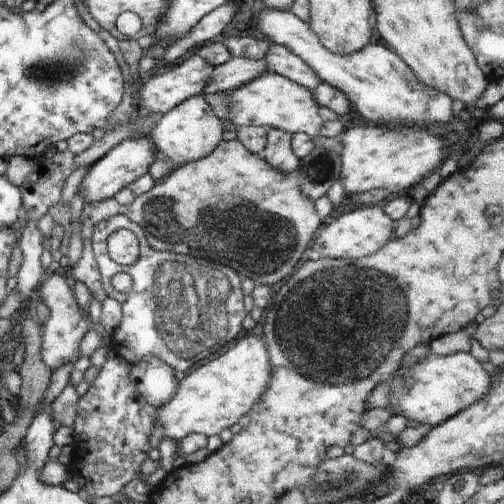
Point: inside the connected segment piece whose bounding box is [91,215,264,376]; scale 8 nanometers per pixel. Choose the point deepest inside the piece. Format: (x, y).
(185, 314)

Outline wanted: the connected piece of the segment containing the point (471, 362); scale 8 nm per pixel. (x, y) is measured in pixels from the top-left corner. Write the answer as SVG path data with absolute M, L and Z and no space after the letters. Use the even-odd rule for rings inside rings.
M454 353L445 357L439 357L430 354L426 359L417 360L412 368L406 368L407 373L391 380L393 393L388 398L391 400L391 406L394 409L394 415L405 416L408 420L420 422L420 424L431 424L433 427L442 424L445 420L452 418L474 403L482 400L482 397L489 392L493 385L493 376L488 375L482 365L468 353ZM407 375L412 375L414 384L410 388L404 386L404 380Z

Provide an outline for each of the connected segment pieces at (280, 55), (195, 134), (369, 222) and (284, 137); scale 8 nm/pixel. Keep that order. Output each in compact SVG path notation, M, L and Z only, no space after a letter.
M274 42L270 43L270 46L270 50L264 58L268 71L289 78L292 82L298 83L309 91L314 90L323 82L312 70L312 67L308 66L291 50Z
M200 95L189 98L164 113L148 138L155 144L160 157L166 156L174 165L180 166L210 156L223 141L223 134L227 128Z
M378 205L358 208L346 213L329 226L321 226L312 240L310 248L331 259L359 259L378 252L390 239L397 227L393 221Z
M267 127L267 145L259 157L266 159L276 170L291 173L301 166L301 160L291 149L293 134L282 129Z

